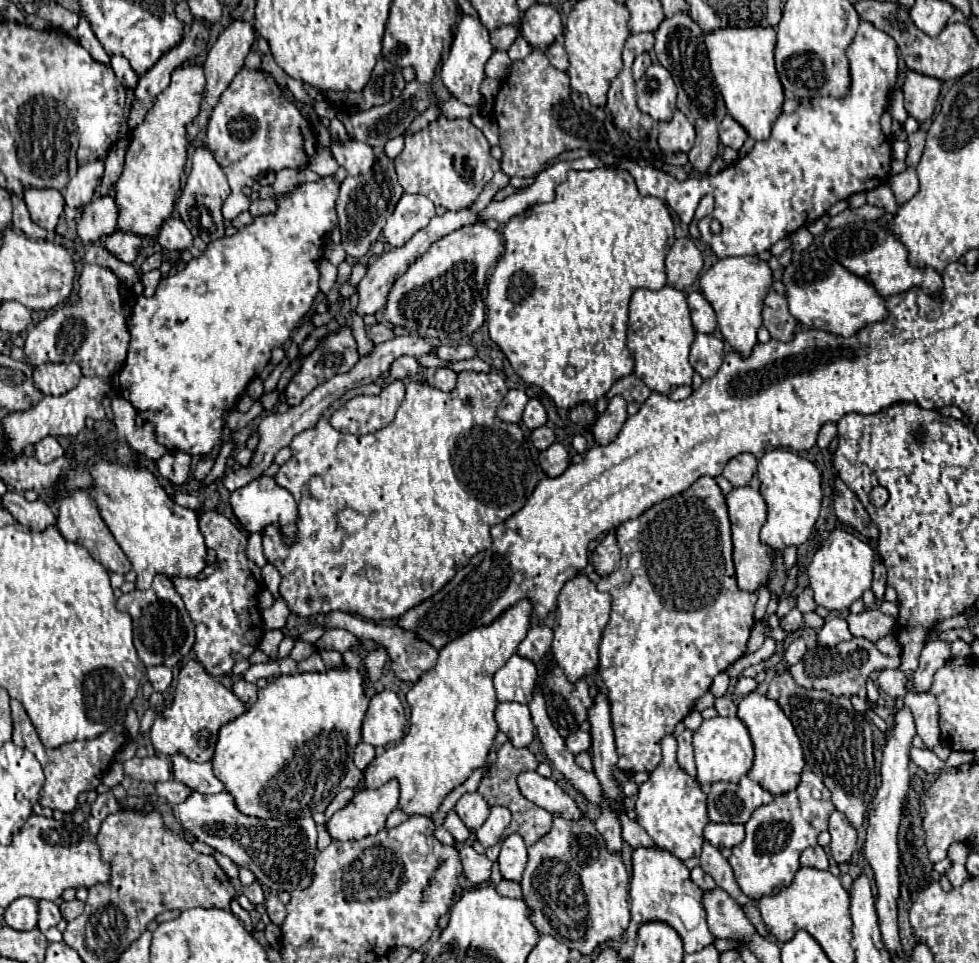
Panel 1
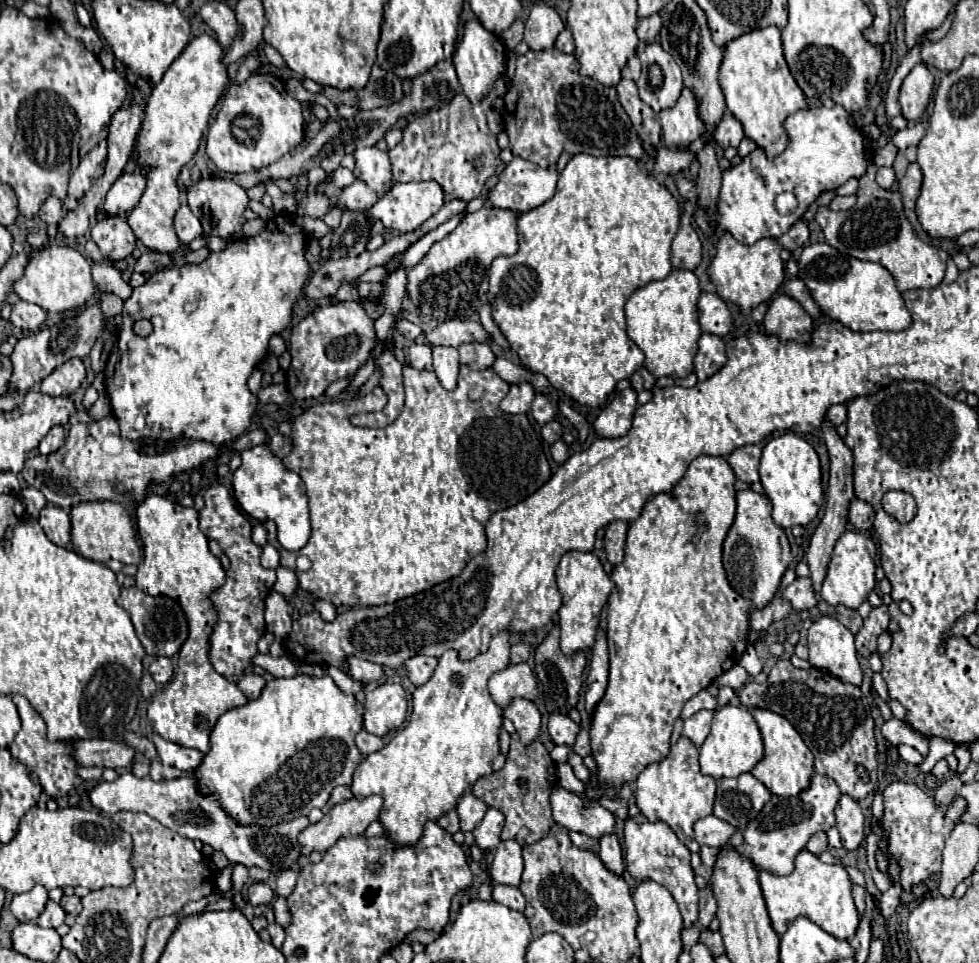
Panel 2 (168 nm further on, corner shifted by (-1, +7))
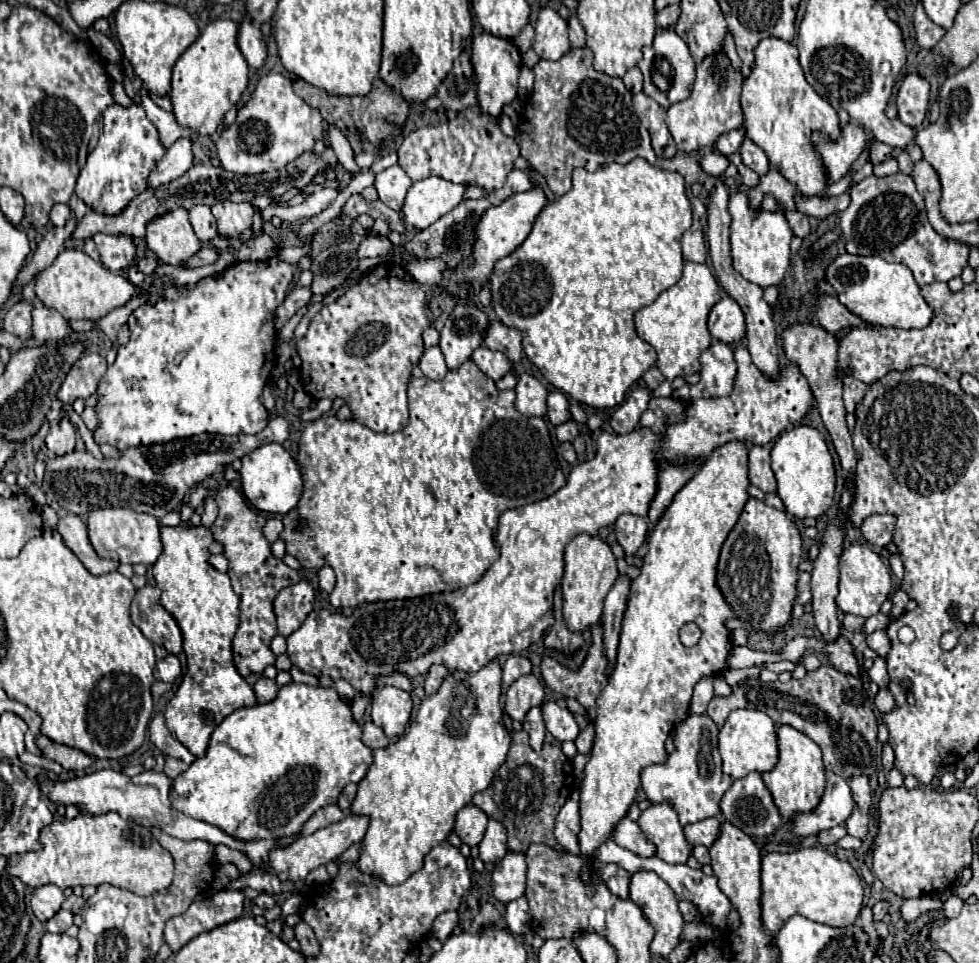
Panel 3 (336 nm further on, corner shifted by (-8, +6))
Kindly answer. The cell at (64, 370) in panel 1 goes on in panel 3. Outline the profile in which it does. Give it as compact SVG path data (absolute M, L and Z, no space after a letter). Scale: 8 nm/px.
M86 353L82 355L66 375L58 399L62 403L72 403L76 399L88 399L96 387L100 377L106 373L106 359L98 353Z

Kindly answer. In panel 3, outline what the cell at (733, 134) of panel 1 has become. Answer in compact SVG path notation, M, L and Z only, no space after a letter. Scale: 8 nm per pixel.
M734 129L734 131L728 131L724 135L718 137L716 141L716 149L722 153L722 155L732 155L740 149L742 145L742 139L744 139L744 129Z

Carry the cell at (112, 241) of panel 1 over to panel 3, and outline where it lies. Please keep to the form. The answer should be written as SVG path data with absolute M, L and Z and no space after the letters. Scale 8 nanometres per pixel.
M94 235L100 261L110 271L126 271L134 259L136 247L128 235Z

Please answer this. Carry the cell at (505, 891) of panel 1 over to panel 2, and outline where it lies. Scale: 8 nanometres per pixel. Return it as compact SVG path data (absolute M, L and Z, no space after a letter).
M495 884L493 890L493 900L501 902L513 910L523 912L525 910L525 898L521 894L521 890L517 886L503 886L503 884Z

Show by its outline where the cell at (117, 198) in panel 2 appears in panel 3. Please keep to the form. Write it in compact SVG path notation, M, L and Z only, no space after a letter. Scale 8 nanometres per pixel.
M178 139L164 155L164 159L156 165L156 169L148 177L148 187L156 189L162 183L170 183L172 179L182 177L194 165L192 139Z

